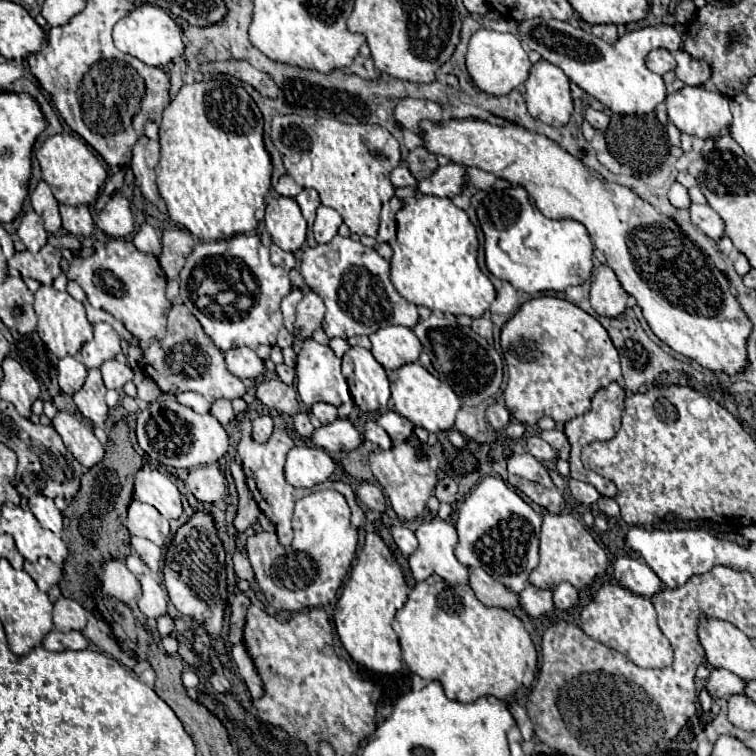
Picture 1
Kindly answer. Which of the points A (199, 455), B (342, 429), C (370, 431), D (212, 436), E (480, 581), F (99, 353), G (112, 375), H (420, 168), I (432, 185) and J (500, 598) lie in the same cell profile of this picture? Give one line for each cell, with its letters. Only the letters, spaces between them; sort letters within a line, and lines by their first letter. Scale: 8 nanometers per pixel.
A D
B
C
E J
F
G
H
I

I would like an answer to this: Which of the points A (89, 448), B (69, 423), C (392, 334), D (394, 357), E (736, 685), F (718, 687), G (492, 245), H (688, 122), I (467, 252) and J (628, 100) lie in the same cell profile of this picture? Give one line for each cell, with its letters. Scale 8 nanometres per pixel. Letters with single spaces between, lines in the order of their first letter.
A B
C D
E F
G
H
I
J

